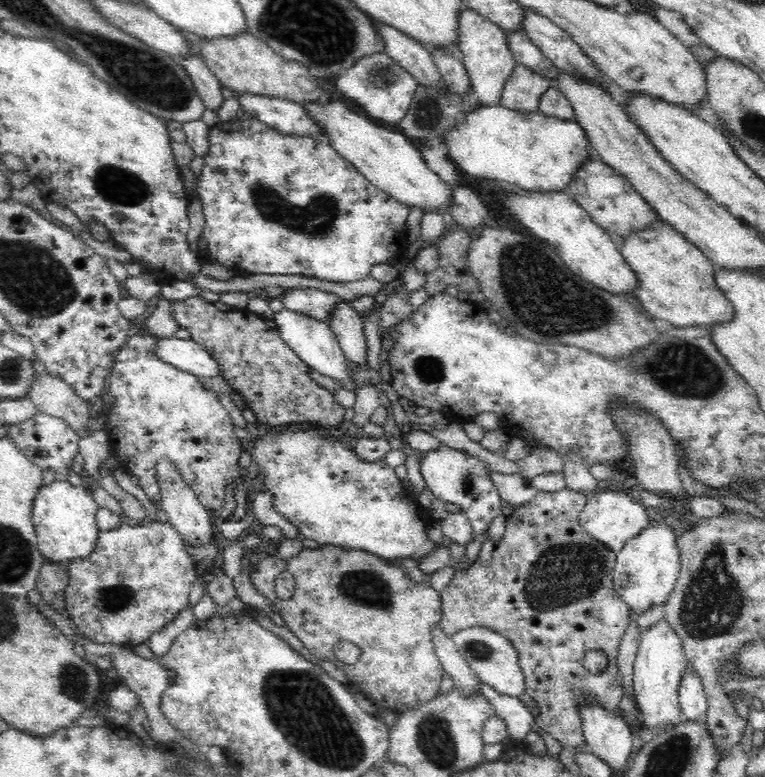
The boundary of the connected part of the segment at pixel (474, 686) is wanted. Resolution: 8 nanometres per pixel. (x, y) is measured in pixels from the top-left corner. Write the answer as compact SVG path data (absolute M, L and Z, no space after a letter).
M439 624L433 626L431 635L444 673L454 679L454 688L460 689L464 695L477 695L482 681L473 674L473 670L459 653L452 637L444 632Z

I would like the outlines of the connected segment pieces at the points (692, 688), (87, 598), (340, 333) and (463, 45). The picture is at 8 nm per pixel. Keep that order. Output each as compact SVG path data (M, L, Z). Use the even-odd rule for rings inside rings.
M688 668L683 672L679 688L679 703L684 720L705 718L708 699L696 671Z
M147 520L136 526L122 523L118 528L99 532L96 548L90 556L64 565L70 578L68 588L65 588L66 611L88 640L96 644L133 647L146 642L153 632L172 622L178 612L190 604L190 592L197 578L196 566L196 562L186 552L182 536L170 523L157 520Z
M340 301L329 314L327 321L348 362L359 367L367 365L364 323L353 304L350 301Z
M471 8L461 10L457 27L459 34L457 45L462 51L463 64L472 83L471 97L481 106L499 105L506 82L517 64L509 49L505 30Z

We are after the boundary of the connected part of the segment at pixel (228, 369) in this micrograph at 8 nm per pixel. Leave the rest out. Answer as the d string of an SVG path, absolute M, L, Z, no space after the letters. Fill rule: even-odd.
M200 297L175 300L172 302L173 318L180 327L190 331L190 338L212 354L222 367L222 376L227 383L240 393L240 403L247 406L257 417L257 424L268 426L283 426L290 423L307 422L313 426L322 428L337 428L345 420L346 409L342 407L332 396L328 389L320 387L309 375L309 366L296 356L284 339L279 335L279 330L273 320L263 319L254 314L250 309L238 309L235 311L220 311L213 303Z

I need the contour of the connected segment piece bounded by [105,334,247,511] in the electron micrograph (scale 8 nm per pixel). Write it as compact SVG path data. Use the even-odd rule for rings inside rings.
M136 334L114 356L106 387L114 401L111 410L107 411L109 423L105 428L111 440L111 448L119 460L120 468L130 475L139 476L138 485L153 504L161 500L155 462L167 458L176 465L176 470L204 507L210 511L220 510L225 503L225 487L240 478L246 478L246 470L242 471L238 465L238 458L243 451L242 442L234 433L232 419L220 403L218 395L210 387L203 385L201 378L160 360L155 354L158 342L158 338L152 335Z

